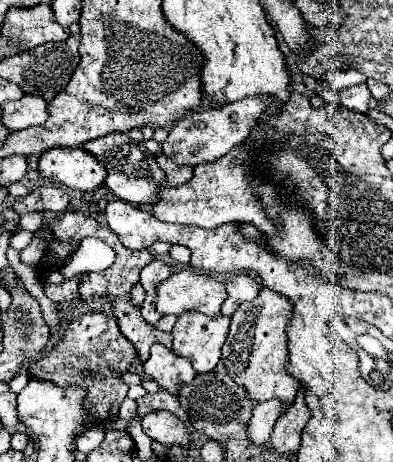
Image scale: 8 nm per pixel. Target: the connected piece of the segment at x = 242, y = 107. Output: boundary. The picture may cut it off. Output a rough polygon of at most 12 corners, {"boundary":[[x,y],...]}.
{"boundary":[[251,96],[191,112],[161,144],[197,166],[241,144],[271,100]]}

